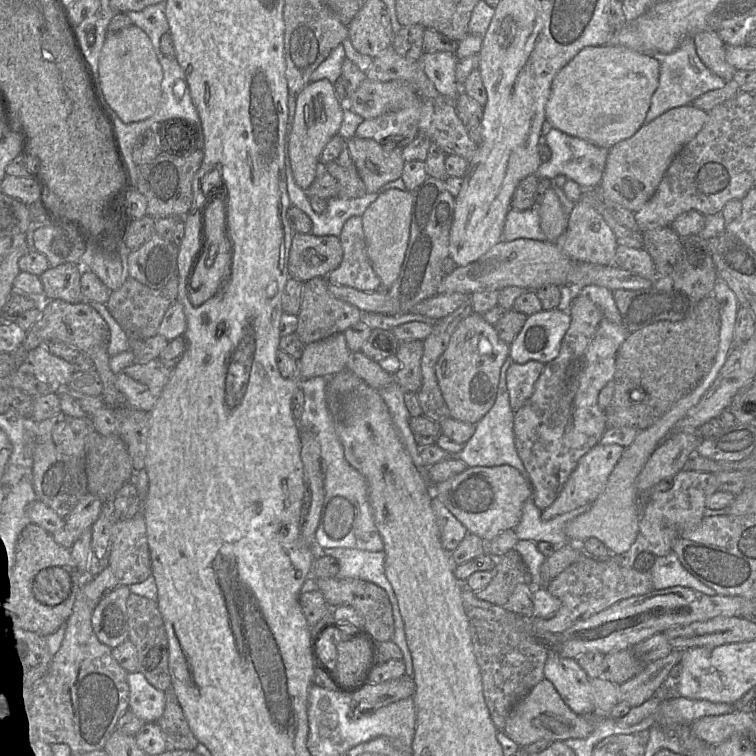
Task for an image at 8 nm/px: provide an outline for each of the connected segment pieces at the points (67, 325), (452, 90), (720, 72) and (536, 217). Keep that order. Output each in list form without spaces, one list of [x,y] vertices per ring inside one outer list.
[[[41,299],[38,320],[26,330],[24,340],[13,351],[14,369],[25,360],[28,351],[50,338],[68,343],[91,358],[93,368],[101,379],[102,392],[100,396],[104,405],[110,408],[126,405],[123,394],[117,388],[115,374],[109,367],[110,356],[107,353],[110,340],[109,327],[92,306],[85,302],[69,303],[60,299]]]
[[[438,51],[423,53],[420,64],[429,80],[445,99],[456,98],[461,86],[456,81],[454,53]]]
[[[704,31],[693,37],[696,53],[704,65],[714,74],[731,82],[736,70],[725,59],[725,43],[717,32]]]
[[[537,203],[531,209],[525,211],[511,208],[506,215],[501,241],[523,238],[539,241],[547,240],[541,229],[539,204]]]

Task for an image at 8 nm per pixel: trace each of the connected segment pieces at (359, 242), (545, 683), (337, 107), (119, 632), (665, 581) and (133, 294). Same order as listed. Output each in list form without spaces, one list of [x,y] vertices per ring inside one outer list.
[[[360,216],[349,218],[338,238],[343,257],[340,265],[328,274],[328,282],[363,292],[374,292],[382,288],[367,255],[362,218]]]
[[[544,678],[514,706],[506,720],[503,732],[518,746],[525,747],[542,739],[551,743],[568,739],[584,739],[592,733],[593,729],[593,724],[584,716],[575,714],[563,701],[553,683]]]
[[[326,79],[310,82],[297,94],[294,120],[288,134],[287,155],[294,181],[301,189],[307,189],[315,180],[319,156],[329,140],[338,134],[344,107],[345,104],[336,98],[333,84]]]
[[[116,586],[106,594],[94,607],[91,615],[91,626],[97,639],[111,649],[128,639],[126,601],[130,595],[127,586]]]
[[[674,551],[665,556],[656,556],[649,573],[653,590],[681,586],[694,589],[708,596],[717,595],[712,588],[703,584],[683,567]]]
[[[126,276],[122,285],[111,294],[105,303],[108,311],[131,340],[145,340],[155,336],[161,320],[172,302],[177,300],[178,277],[172,277],[161,288],[150,288],[131,276]]]

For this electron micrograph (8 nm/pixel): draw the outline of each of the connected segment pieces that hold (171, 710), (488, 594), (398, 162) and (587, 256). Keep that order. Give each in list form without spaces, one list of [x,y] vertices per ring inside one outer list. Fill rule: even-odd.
[[[172,688],[165,692],[164,712],[156,722],[165,739],[166,750],[194,750],[199,743],[191,732]]]
[[[515,549],[509,550],[497,560],[492,580],[475,594],[479,599],[504,606],[518,584],[532,584],[532,576],[522,556]]]
[[[355,136],[347,140],[347,147],[367,193],[377,192],[388,182],[401,178],[405,165],[403,148],[386,149],[372,139]]]
[[[584,201],[575,203],[569,215],[568,226],[555,243],[572,261],[604,266],[615,265],[617,238],[604,217]]]

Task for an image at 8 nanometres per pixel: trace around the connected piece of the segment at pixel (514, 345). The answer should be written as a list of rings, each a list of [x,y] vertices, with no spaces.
[[[541,310],[528,316],[522,330],[511,342],[509,358],[518,364],[535,360],[546,364],[555,359],[561,349],[571,322],[568,310]]]

